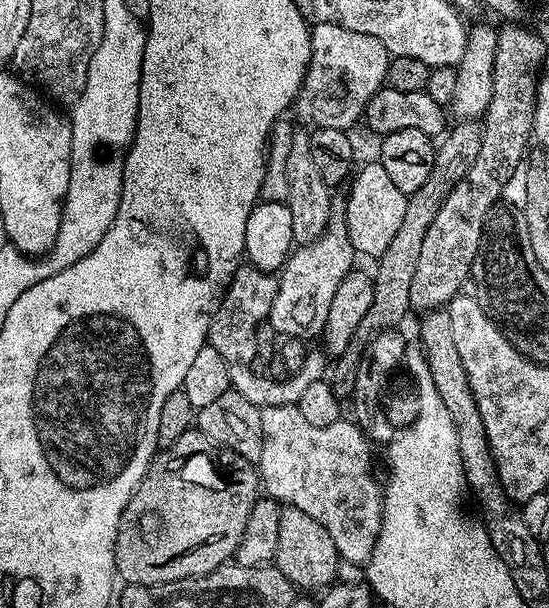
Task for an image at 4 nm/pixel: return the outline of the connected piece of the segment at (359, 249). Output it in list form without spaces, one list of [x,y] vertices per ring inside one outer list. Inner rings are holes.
[[[372,159],[368,165],[360,164],[357,172],[350,178],[351,190],[347,193],[345,200],[345,216],[347,219],[347,234],[351,240],[356,254],[363,253],[371,259],[377,259],[389,247],[401,218],[405,215],[408,194],[403,193],[389,179],[383,162]],[[359,173],[359,174],[358,174]]]

